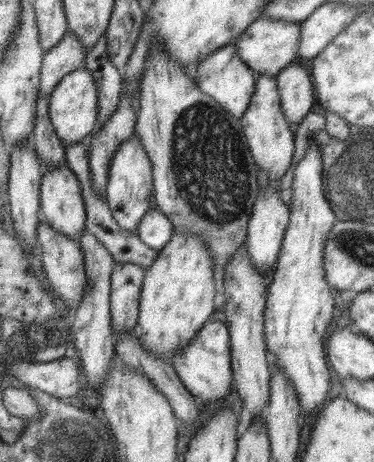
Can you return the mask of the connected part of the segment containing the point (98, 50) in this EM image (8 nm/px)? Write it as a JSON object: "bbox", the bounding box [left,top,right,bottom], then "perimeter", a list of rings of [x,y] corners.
{"bbox":[83,32,124,131],"perimeter":[[[106,32],[88,50],[83,68],[90,70],[95,77],[98,88],[99,114],[96,124],[98,131],[105,124],[121,100],[124,78],[119,69],[111,62],[107,52]]]}

